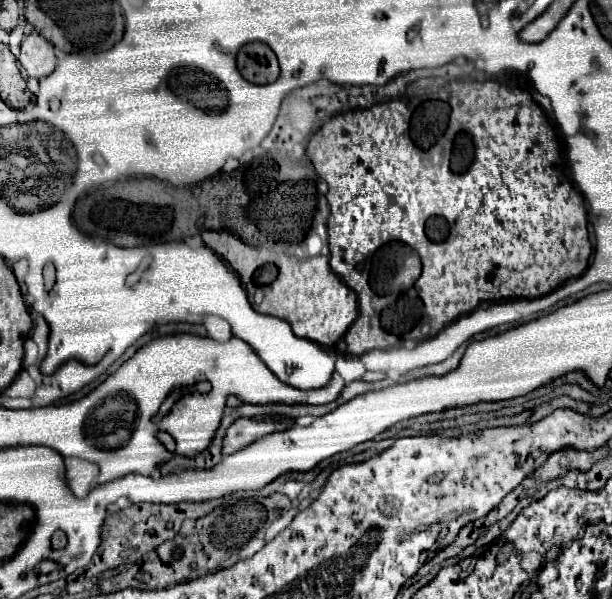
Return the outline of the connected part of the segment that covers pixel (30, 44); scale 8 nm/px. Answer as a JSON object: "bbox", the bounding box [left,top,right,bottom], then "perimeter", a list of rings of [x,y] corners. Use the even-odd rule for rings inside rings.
{"bbox":[18,31,56,79],"perimeter":[[[32,31],[30,35],[24,37],[18,59],[20,59],[22,67],[26,69],[26,73],[36,79],[50,75],[56,67],[54,45],[48,43],[48,39],[40,37],[40,33],[36,33],[36,31]]]}

